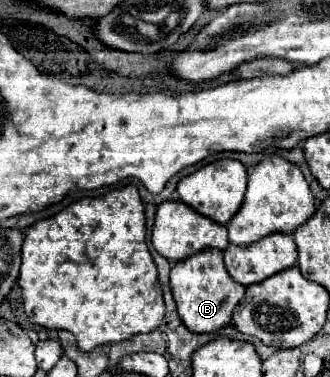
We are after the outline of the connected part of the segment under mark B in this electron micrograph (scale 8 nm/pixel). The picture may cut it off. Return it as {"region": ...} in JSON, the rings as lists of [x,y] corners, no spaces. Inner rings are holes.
{"region":[[[217,248],[201,250],[171,268],[171,292],[177,302],[177,312],[191,332],[215,332],[231,324],[231,314],[245,294],[245,286],[237,284],[223,264],[223,252]]]}

